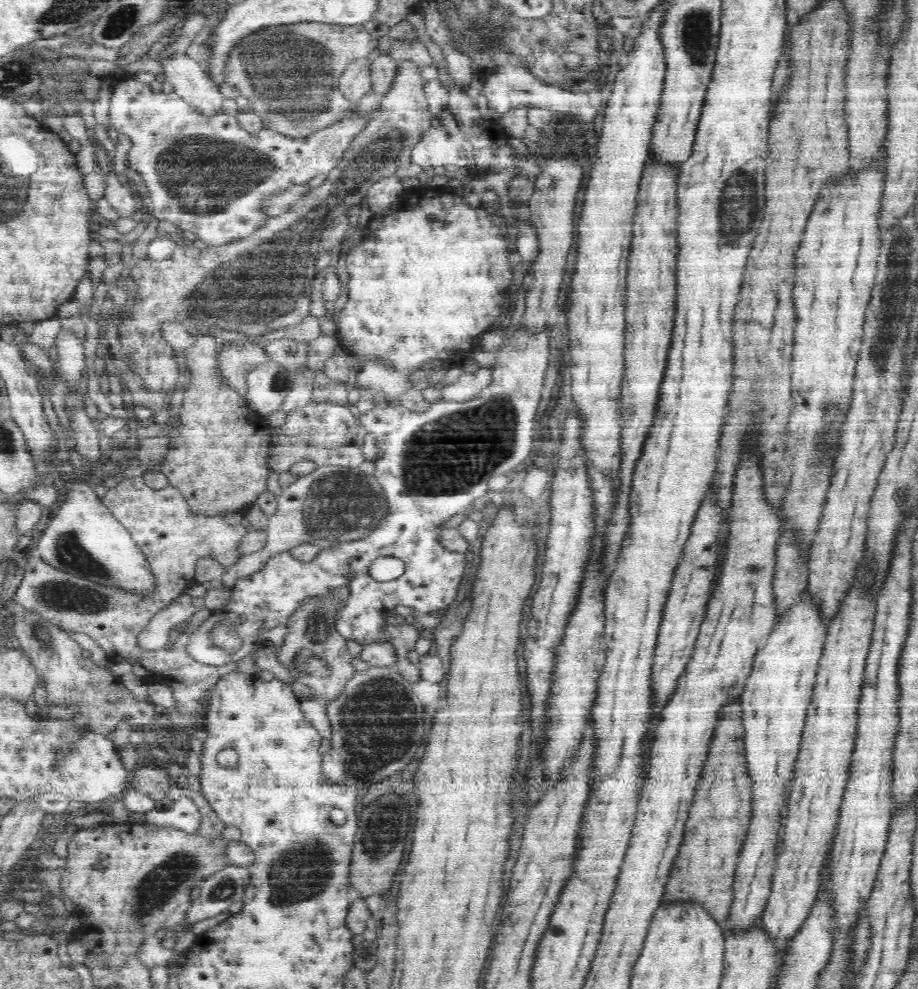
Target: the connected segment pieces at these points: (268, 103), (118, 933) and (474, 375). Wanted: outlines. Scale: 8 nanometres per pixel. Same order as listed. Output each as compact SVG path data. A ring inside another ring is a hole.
M309 22L308 24L294 24L290 28L270 28L270 32L258 31L248 38L242 39L234 47L230 66L227 68L226 84L220 90L224 92L224 98L228 98L232 102L236 100L242 106L246 102L252 104L254 96L258 96L252 110L256 112L256 108L258 108L258 116L262 116L262 120L266 120L264 126L290 138L305 137L338 122L355 109L356 104L350 102L350 99L341 91L339 80L350 60L369 55L376 49L377 43L378 38L370 35L360 24L344 26Z
M201 792L198 793L198 796L196 794L192 794L192 796L196 798L194 802L198 805L200 813L202 813L202 826L200 826L200 830L196 833L186 833L174 828L158 828L148 824L140 824L140 826L134 824L134 826L130 826L128 822L124 824L122 821L122 824L104 823L93 828L80 828L77 834L74 835L74 838L70 840L68 844L68 856L66 856L66 872L62 872L61 874L60 887L64 891L63 896L72 902L69 910L79 918L80 925L70 934L68 940L63 941L61 949L66 961L72 961L74 964L81 965L90 962L90 964L102 967L103 970L120 971L122 967L126 967L126 964L130 964L134 959L138 959L138 951L149 936L156 934L158 930L166 930L167 928L176 926L176 924L182 924L182 918L186 914L186 908L188 908L188 902L190 902L191 889L198 886L198 884L206 880L218 869L224 868L227 865L225 858L225 846L227 843L221 838L221 835L227 828L226 825L224 825L220 816L211 808L210 803Z
M481 364L480 369L476 370L476 372L464 372L464 374L462 374L462 376L460 376L453 384L446 383L441 390L442 397L445 400L452 401L466 401L474 399L476 396L479 396L480 391L483 388L486 388L490 384L492 374L492 364L488 364L485 367Z

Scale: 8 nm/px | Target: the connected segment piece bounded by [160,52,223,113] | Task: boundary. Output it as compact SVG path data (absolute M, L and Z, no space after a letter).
M188 52L170 54L165 61L160 61L160 68L173 91L202 112L216 112L221 106L223 98L218 92L219 87L206 78L202 64Z

